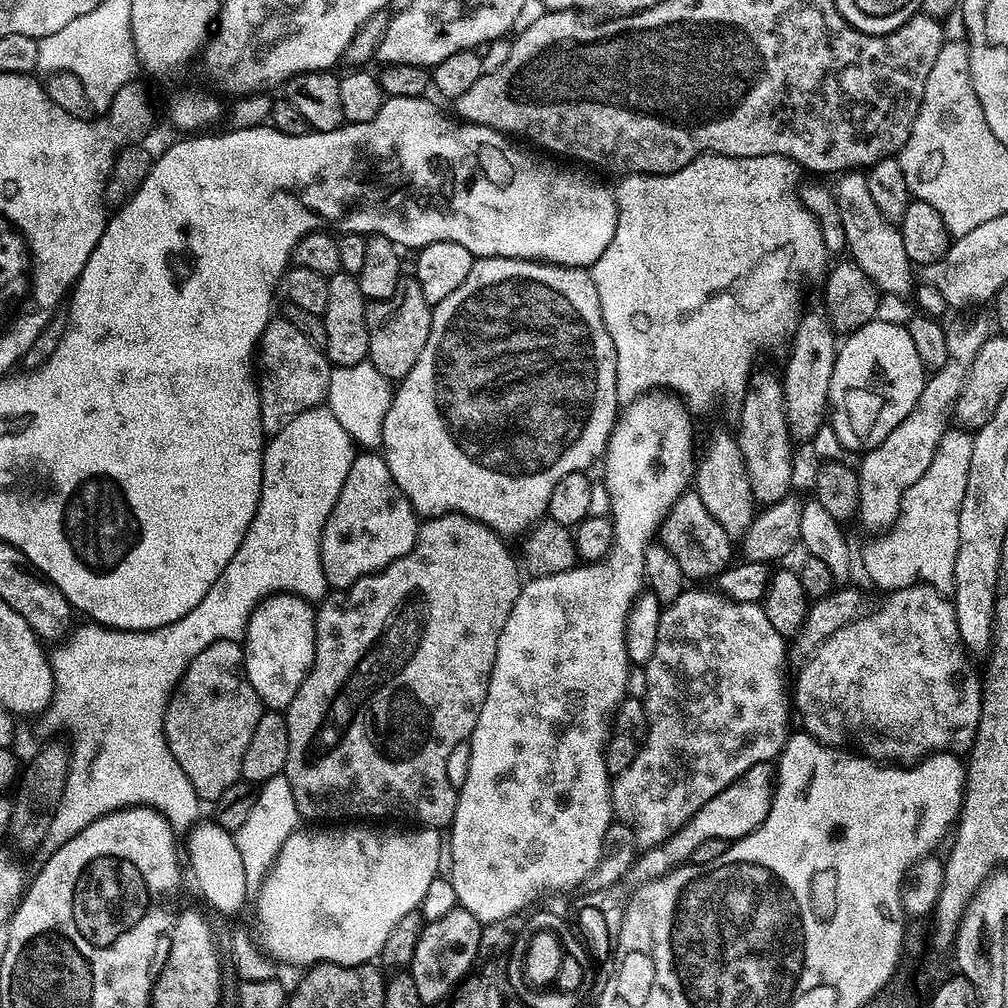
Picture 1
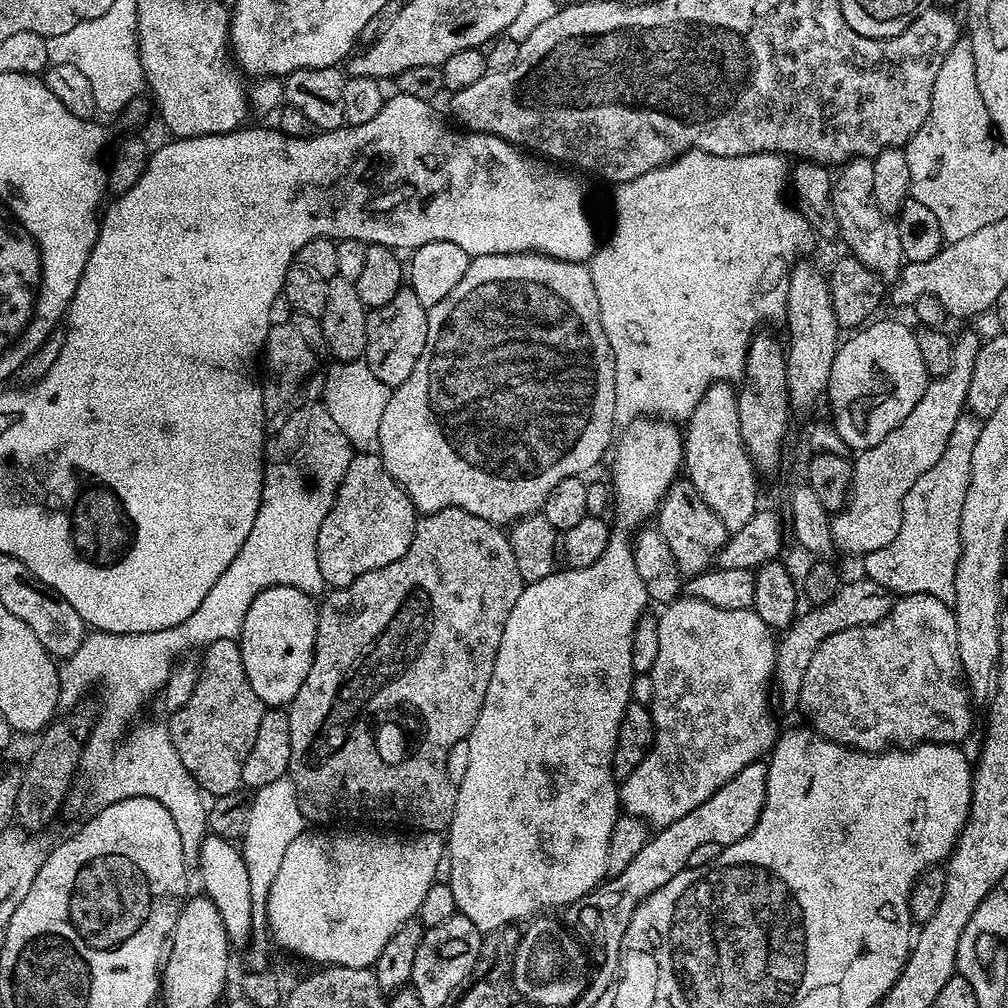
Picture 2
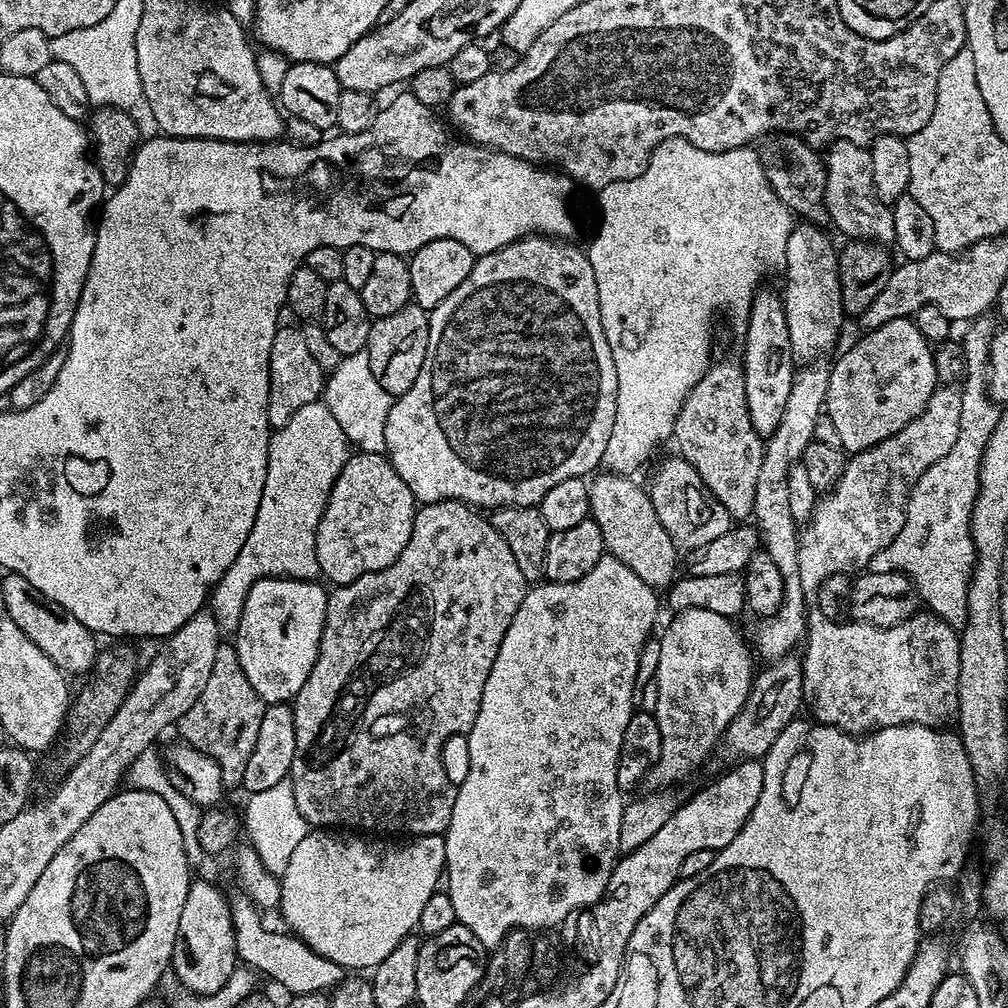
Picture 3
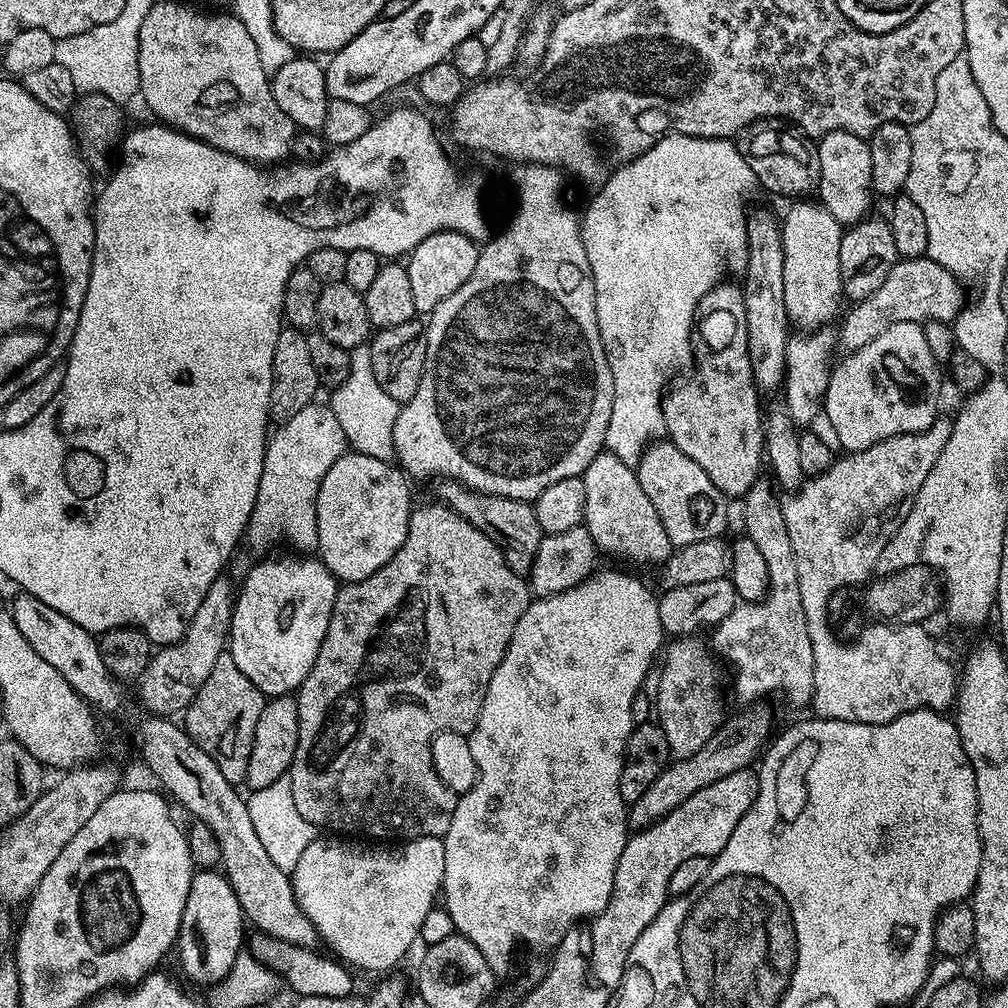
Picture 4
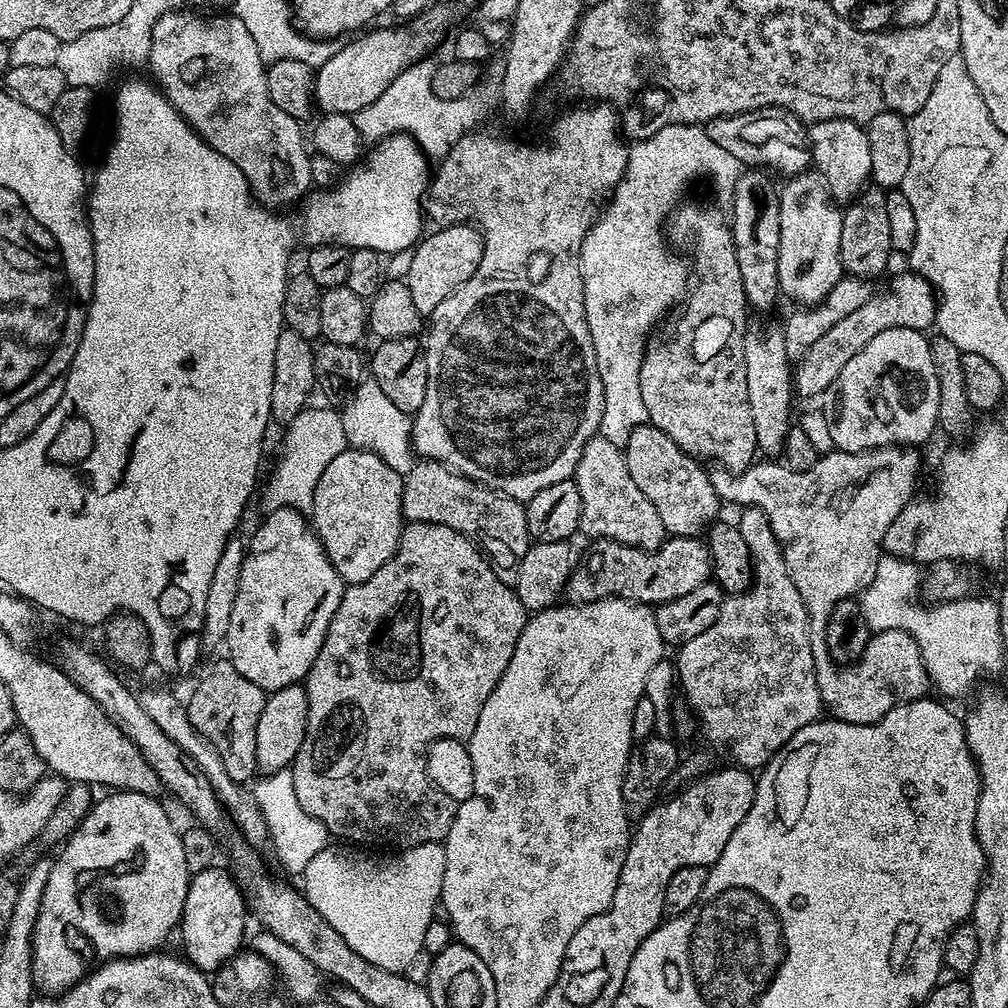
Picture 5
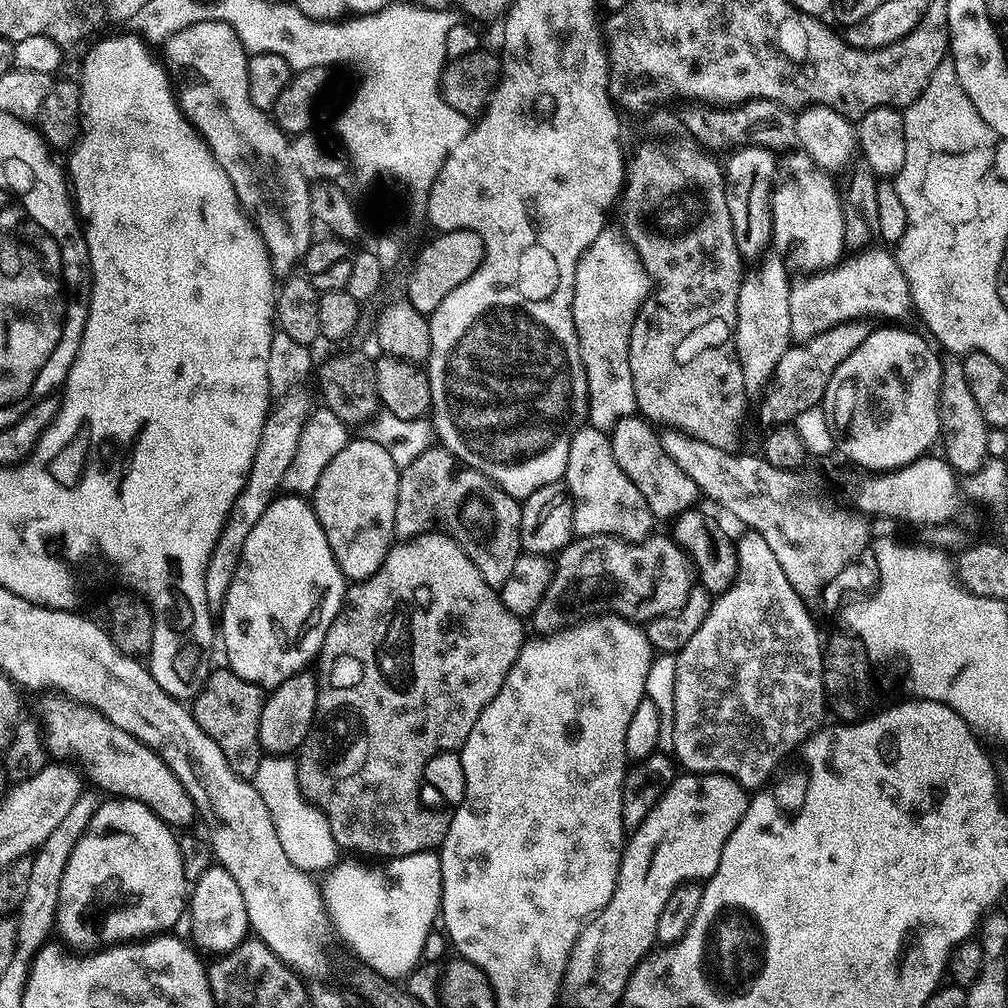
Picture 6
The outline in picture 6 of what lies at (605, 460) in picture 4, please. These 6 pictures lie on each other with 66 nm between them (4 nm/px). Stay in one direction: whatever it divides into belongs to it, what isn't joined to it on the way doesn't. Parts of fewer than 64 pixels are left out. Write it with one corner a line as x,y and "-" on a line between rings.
581,426
570,444
563,483
572,497
572,531
581,536
617,536
620,540
639,542
653,535
654,517
646,498
626,478
614,458
609,433
591,426

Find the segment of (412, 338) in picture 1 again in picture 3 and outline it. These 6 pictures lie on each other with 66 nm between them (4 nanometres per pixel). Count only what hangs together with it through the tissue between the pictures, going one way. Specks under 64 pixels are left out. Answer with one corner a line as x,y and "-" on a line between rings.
410,302
402,306
402,310
394,310
394,314
377,316
372,321
367,347
370,372
391,398
406,394
406,390
414,386
418,370
422,370
422,362
426,358
426,346
430,342
428,318
429,313
425,308

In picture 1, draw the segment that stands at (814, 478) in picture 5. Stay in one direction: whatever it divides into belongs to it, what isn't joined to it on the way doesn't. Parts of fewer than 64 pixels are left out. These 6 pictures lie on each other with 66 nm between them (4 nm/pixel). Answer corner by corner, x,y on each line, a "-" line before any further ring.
968,316
965,320
954,321
952,325
949,323
944,333
948,355
946,364
942,366
942,370
925,379
924,389
922,394
918,394
914,410
910,410
910,414
906,414
906,418
902,418
902,422
898,422
898,426
894,426
894,430
890,430
890,434
878,446
863,453
861,460
864,461
858,464
859,523
890,526
896,520
906,490
910,490
910,486
914,486
914,482
918,482
918,478
926,474
926,466
930,466
934,458
938,442
946,431
944,422
950,418
950,411
955,407
956,400
964,389
970,366
978,350
982,350
982,346
988,341
990,329
986,321

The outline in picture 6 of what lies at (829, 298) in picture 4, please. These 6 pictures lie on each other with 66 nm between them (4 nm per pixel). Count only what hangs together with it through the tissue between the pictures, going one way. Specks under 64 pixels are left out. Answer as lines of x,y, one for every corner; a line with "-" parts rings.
803,150
793,151
783,157
782,175
772,190
771,247
784,261
789,273
826,272
835,268
845,255
842,192
832,180
835,179

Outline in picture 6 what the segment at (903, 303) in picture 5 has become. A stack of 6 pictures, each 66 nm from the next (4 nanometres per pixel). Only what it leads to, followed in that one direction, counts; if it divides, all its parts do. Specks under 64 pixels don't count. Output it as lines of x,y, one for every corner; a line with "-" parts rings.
863,319
848,320
814,338
793,343
786,354
782,354
762,402
768,425
779,426
795,421
802,410
810,410
823,401
826,386
830,386
830,378
834,378
834,370
838,370
838,366
842,366
842,362
846,362
846,358
850,358
850,354
854,354
862,342
866,342
870,328
865,324

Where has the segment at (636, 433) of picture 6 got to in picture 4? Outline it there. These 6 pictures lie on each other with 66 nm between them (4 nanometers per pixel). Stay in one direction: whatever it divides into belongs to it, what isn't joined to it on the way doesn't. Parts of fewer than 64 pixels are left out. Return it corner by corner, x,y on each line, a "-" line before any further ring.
660,438
649,444
642,454
640,463
635,465
635,469
642,490
646,490
646,498
654,502
654,510
658,510
658,518
662,518
662,526
666,526
666,534
676,548
690,546
694,542
703,540
714,540
725,535
723,532
728,524
729,501
724,493
718,490
718,486
710,482
706,470
702,470
702,466
698,466
694,458
686,458
686,454
682,454
682,450
678,450
678,446
671,440

